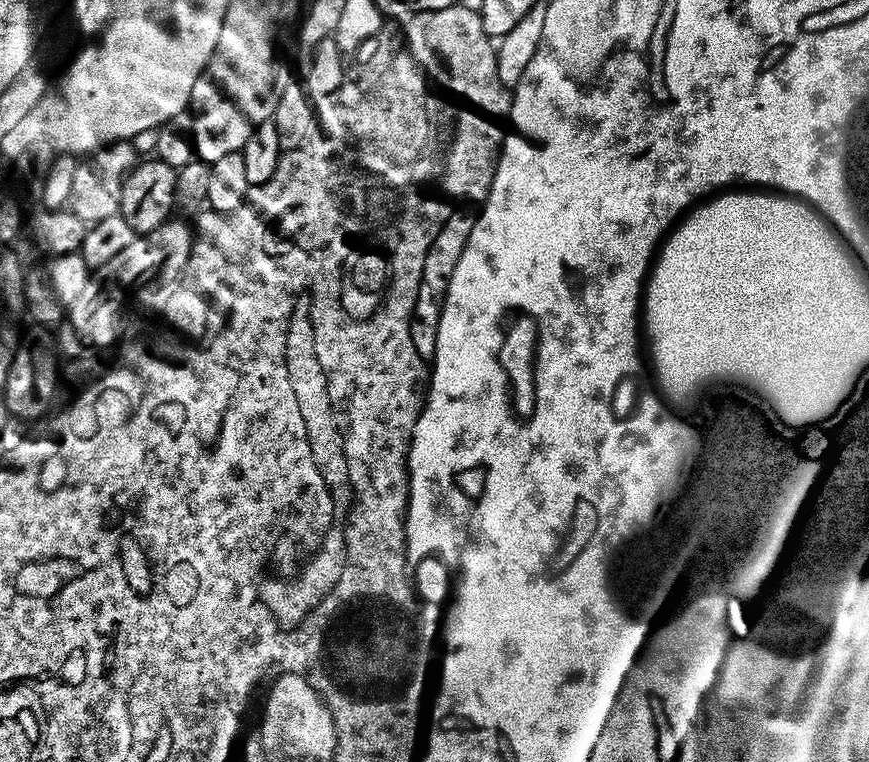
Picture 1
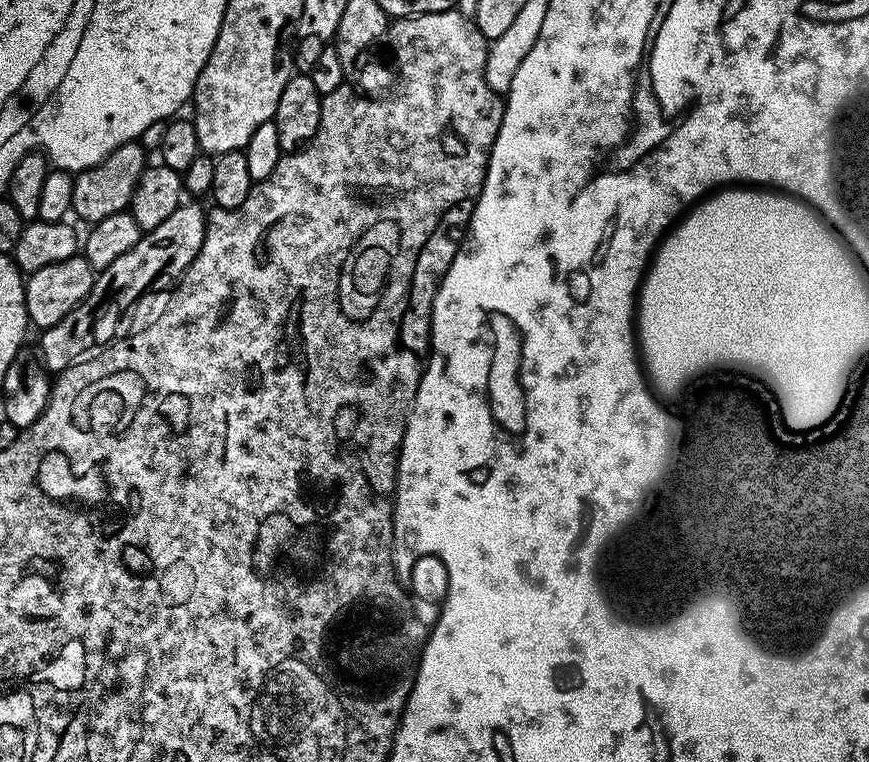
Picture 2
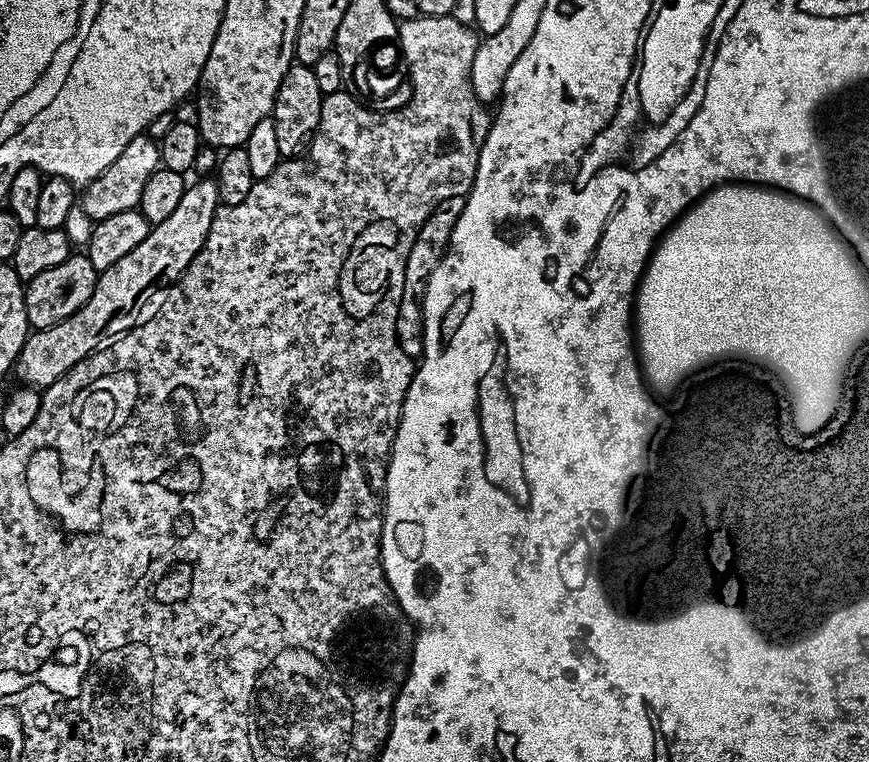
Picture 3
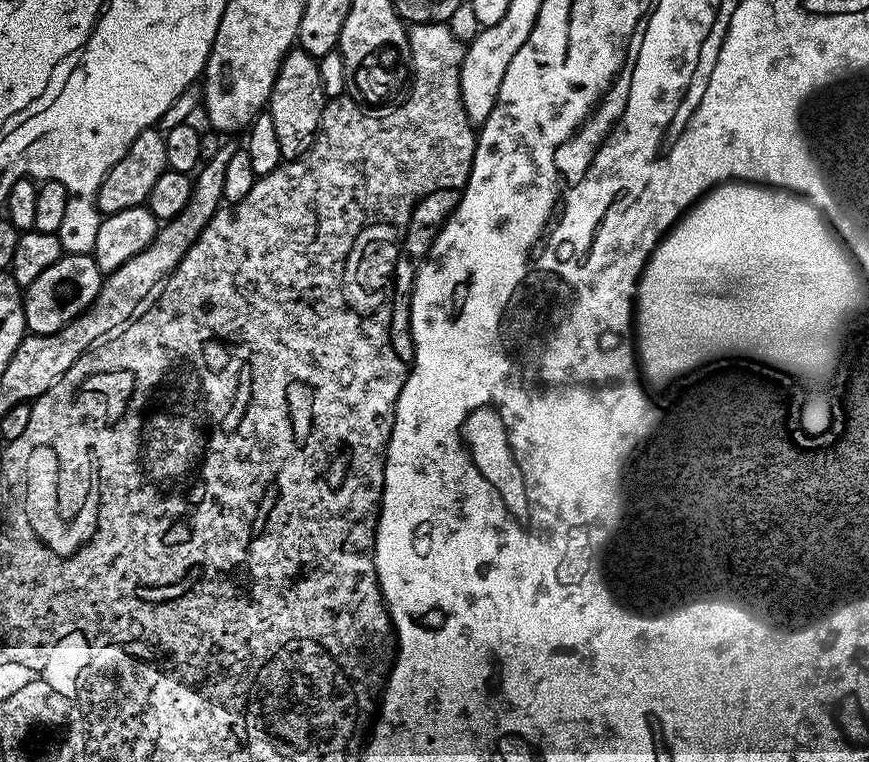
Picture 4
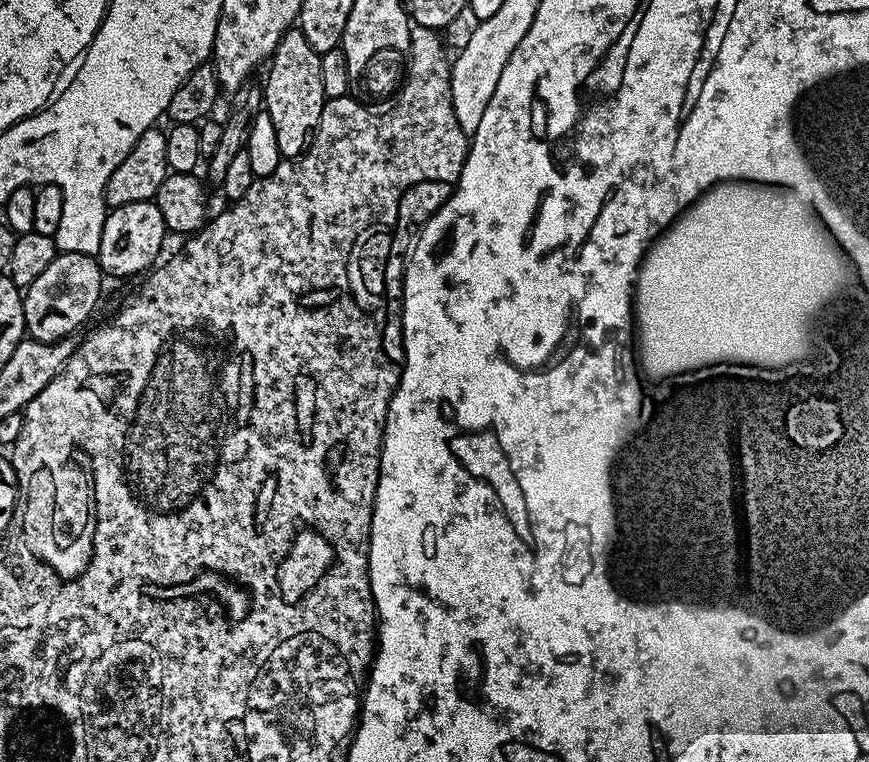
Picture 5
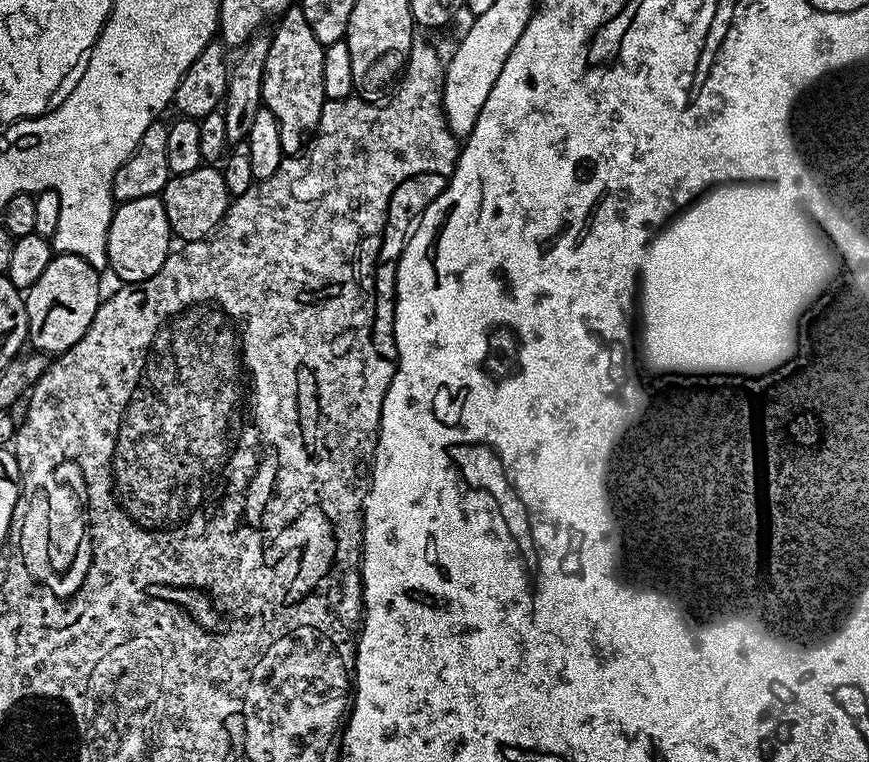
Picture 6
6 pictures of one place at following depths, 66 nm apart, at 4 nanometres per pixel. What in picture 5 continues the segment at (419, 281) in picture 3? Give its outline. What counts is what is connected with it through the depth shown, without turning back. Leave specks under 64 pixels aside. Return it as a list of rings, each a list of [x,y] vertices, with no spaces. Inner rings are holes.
[[[427,180],[426,182],[418,182],[414,186],[407,188],[400,199],[398,218],[394,225],[396,236],[394,235],[394,239],[392,240],[392,251],[396,254],[387,257],[384,262],[384,291],[388,299],[383,327],[384,354],[387,359],[393,362],[403,361],[404,358],[404,327],[402,326],[402,314],[404,313],[404,309],[401,301],[403,301],[404,298],[404,265],[406,260],[403,255],[399,256],[399,252],[404,254],[411,249],[425,222],[451,198],[452,189],[453,185],[447,184],[446,182]]]

